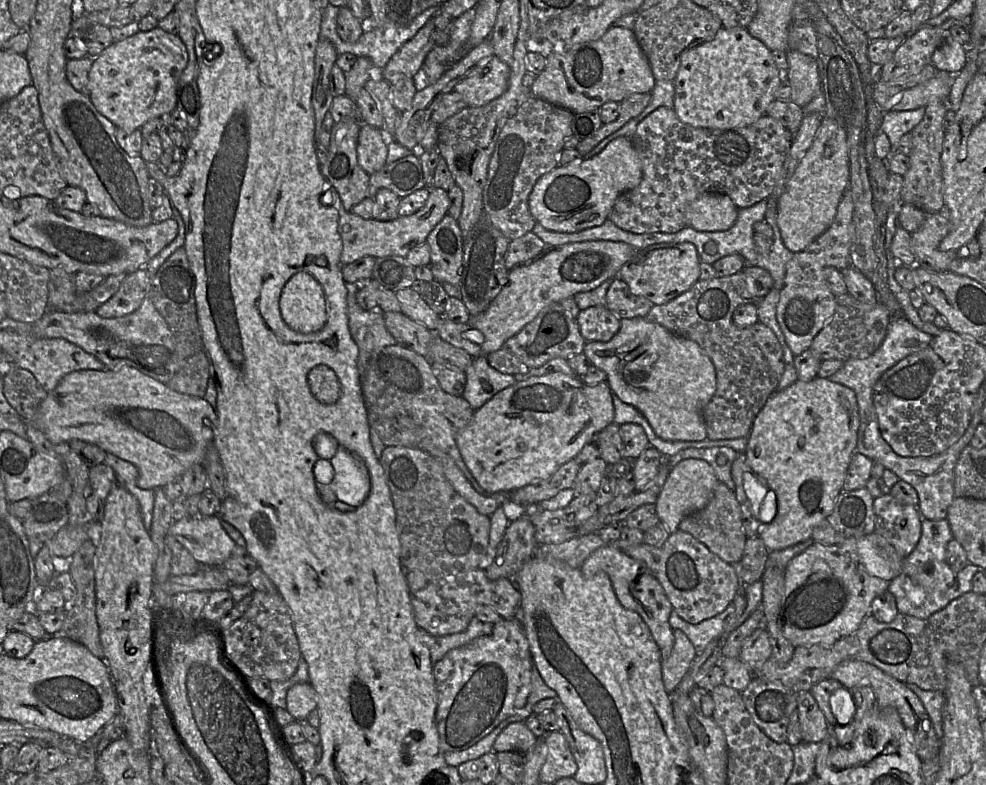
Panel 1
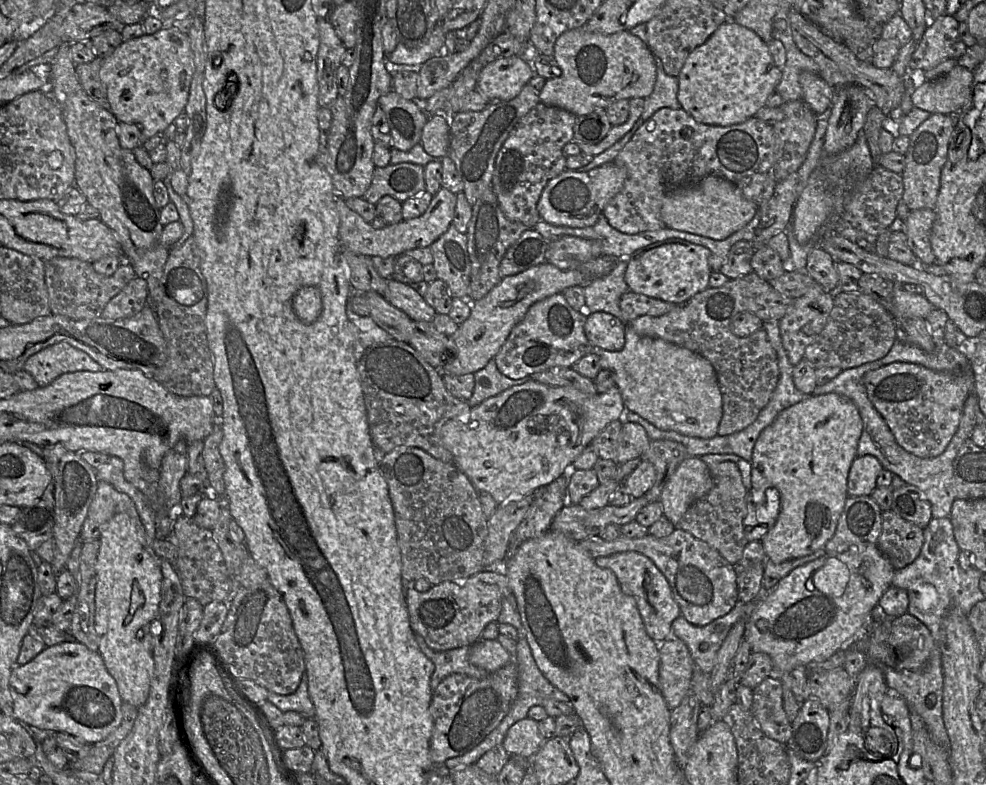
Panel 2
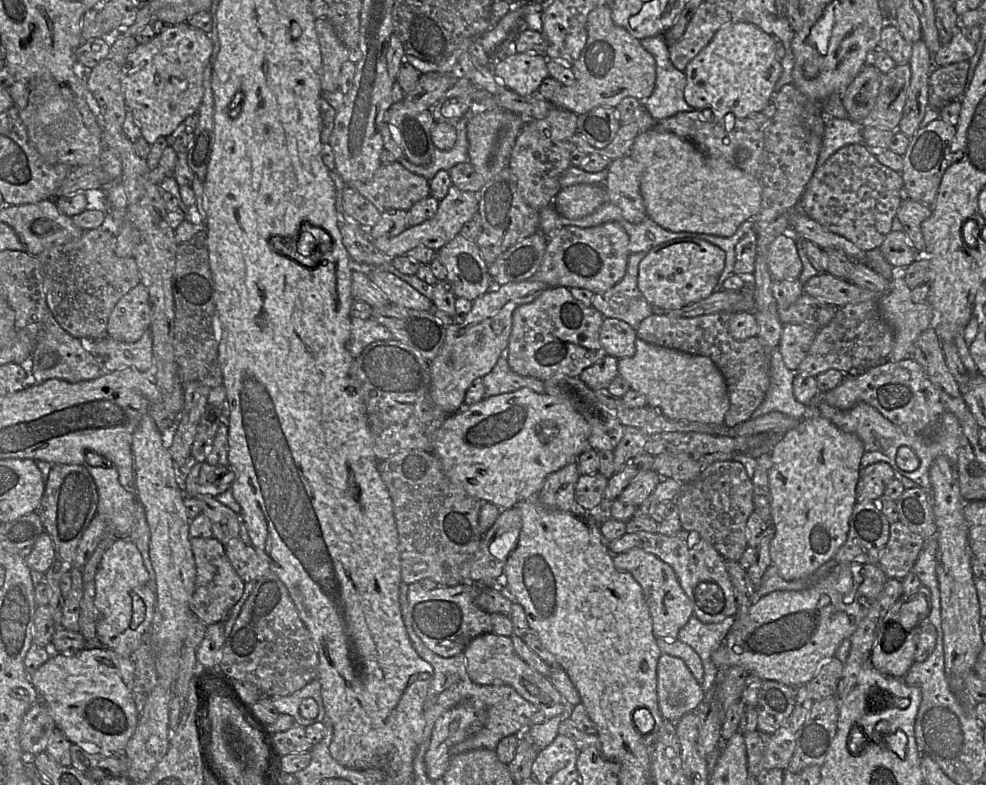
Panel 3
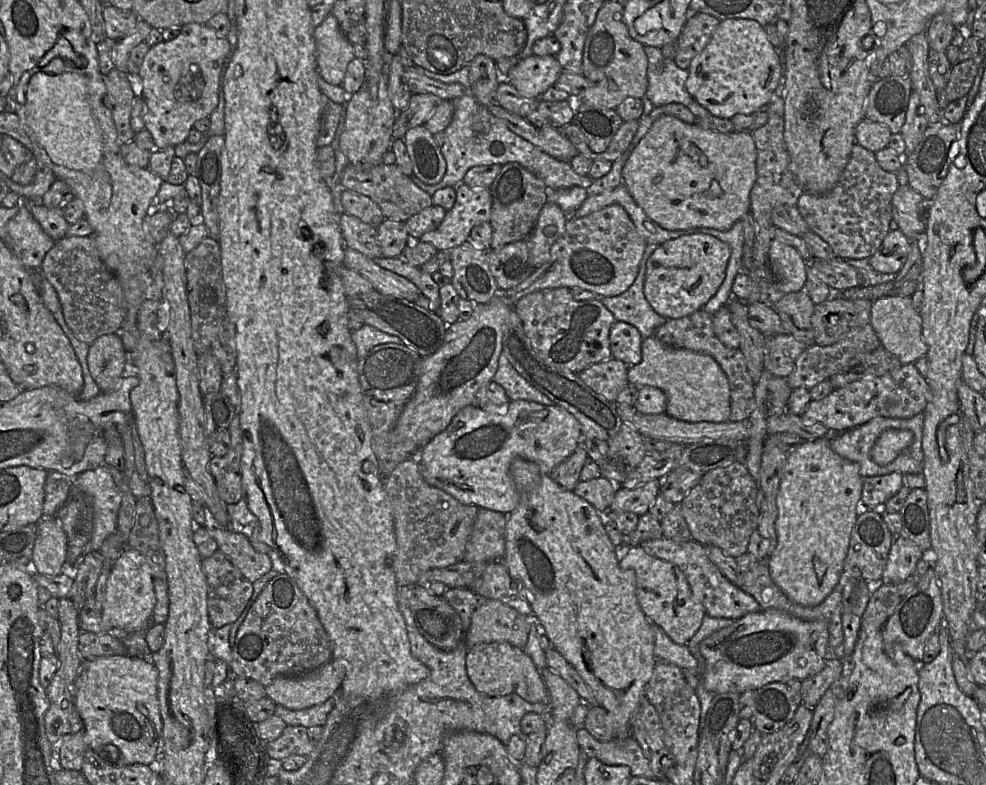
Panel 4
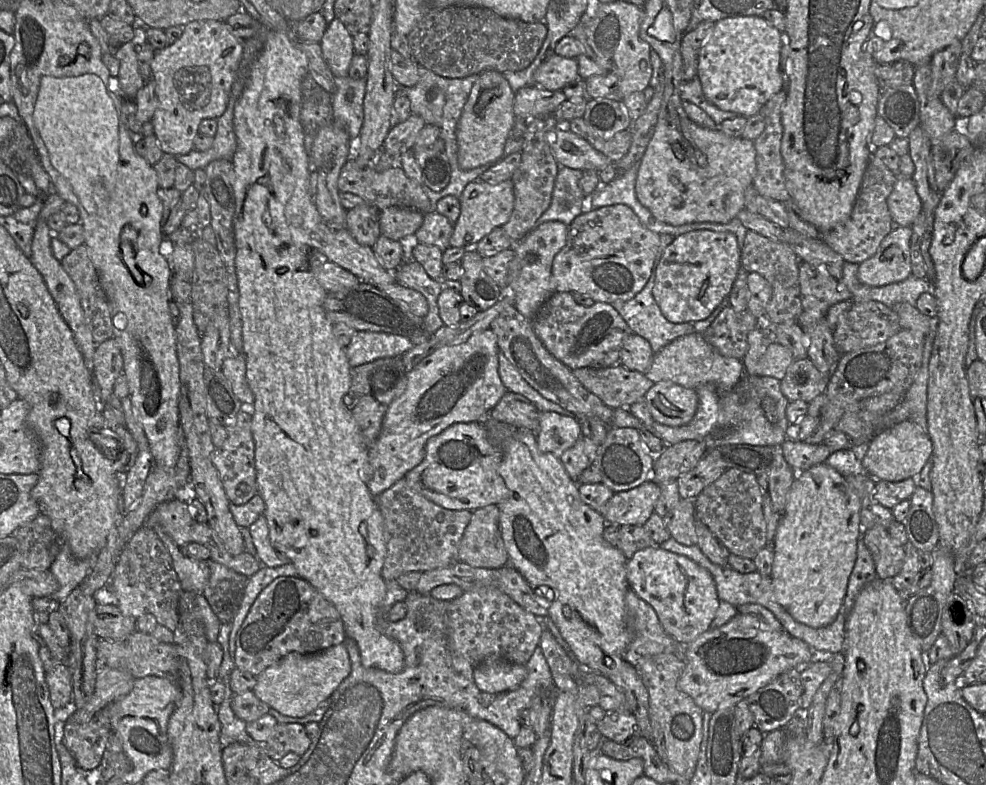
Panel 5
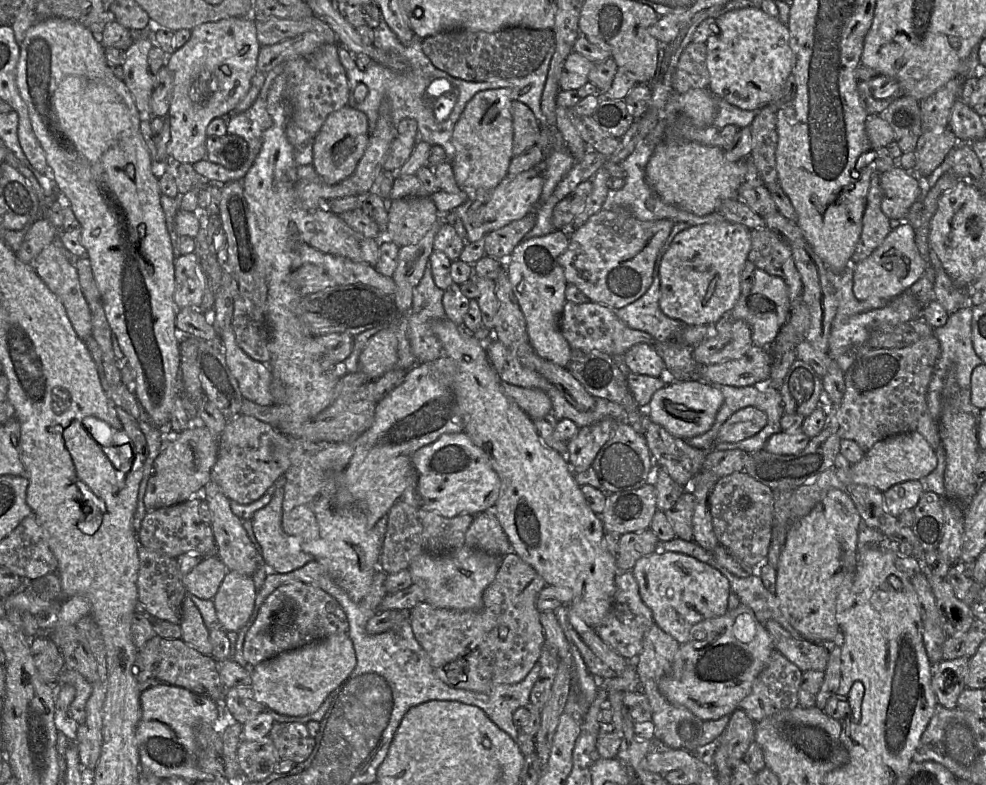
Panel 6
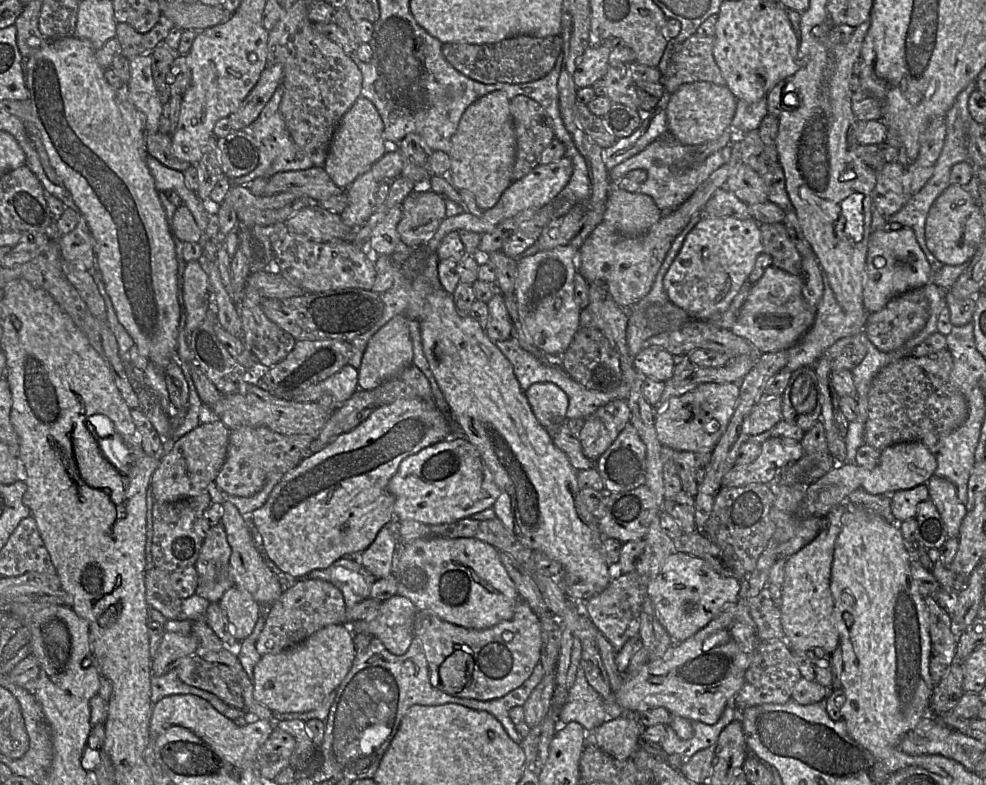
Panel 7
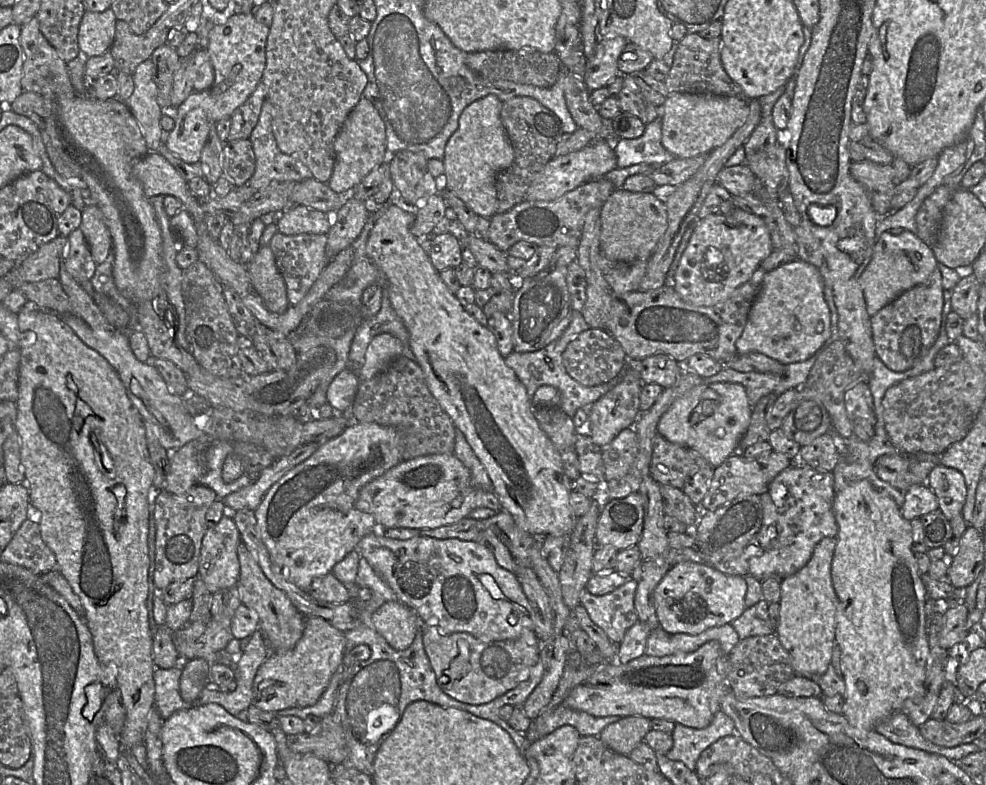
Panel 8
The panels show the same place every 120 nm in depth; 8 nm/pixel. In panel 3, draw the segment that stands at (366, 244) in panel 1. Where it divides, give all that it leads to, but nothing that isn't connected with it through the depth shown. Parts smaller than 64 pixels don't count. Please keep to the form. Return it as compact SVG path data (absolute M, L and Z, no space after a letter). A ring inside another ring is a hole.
M451 185L445 198L439 201L438 210L432 218L419 225L407 227L397 236L380 237L372 240L372 243L377 249L384 253L388 259L406 255L409 250L418 246L425 246L438 251L461 232L464 224L471 220L478 210L479 201L477 193L461 191Z

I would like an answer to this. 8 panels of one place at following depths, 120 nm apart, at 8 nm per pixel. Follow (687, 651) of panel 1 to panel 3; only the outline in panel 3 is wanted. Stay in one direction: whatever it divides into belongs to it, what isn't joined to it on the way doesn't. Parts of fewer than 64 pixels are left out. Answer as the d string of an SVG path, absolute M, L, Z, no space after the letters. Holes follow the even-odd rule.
M668 654L658 660L657 695L663 717L672 723L694 711L704 698L701 684L685 662Z

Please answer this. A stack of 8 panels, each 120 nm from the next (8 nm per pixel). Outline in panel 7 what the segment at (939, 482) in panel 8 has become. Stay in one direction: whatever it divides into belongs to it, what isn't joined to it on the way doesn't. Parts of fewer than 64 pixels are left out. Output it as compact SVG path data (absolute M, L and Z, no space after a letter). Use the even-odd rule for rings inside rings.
M933 475L927 487L929 499L943 519L948 538L959 538L960 526L967 510L965 504L958 499L956 486L946 478Z

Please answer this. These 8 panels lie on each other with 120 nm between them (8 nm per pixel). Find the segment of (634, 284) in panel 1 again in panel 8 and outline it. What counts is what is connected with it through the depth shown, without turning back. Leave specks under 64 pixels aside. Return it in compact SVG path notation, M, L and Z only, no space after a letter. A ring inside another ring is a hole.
M737 207L727 214L708 215L697 220L671 285L683 300L691 304L715 306L746 283L773 250L763 217Z

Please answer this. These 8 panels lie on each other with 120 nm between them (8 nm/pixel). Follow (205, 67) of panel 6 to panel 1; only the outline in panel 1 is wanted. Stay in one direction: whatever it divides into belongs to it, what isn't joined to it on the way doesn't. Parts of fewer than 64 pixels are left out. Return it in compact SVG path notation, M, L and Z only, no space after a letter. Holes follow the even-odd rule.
M156 27L114 41L93 59L88 74L88 97L95 108L117 128L127 133L147 121L176 109L177 81L187 66L186 46L177 34Z

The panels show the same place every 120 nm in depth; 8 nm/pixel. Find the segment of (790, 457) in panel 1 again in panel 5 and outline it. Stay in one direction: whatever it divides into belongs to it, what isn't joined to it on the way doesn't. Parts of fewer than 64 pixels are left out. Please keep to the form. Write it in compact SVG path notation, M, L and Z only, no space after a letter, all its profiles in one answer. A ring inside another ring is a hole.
M826 462L819 463L798 472L787 494L785 509L779 521L776 535L772 543L773 564L771 571L771 582L777 602L798 622L811 628L822 628L830 625L840 612L846 595L849 577L856 561L857 541L862 534L860 523L860 499L855 490L848 484L845 477Z

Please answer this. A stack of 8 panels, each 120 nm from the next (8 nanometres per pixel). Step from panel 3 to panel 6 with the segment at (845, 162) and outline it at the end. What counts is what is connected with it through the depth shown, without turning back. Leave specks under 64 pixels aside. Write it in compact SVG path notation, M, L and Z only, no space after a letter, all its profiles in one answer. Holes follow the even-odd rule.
M876 171L870 180L867 203L863 214L862 232L851 258L853 267L872 254L892 230L890 219L881 208L882 189L880 174L880 172Z

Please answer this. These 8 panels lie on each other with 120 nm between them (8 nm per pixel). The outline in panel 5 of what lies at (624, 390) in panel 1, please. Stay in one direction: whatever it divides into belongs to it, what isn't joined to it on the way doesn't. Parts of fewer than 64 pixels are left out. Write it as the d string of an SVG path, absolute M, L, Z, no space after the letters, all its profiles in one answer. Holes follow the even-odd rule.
M695 331L674 339L654 353L651 367L645 375L654 383L671 381L692 389L697 389L706 383L714 383L718 390L728 391L742 377L742 362L741 359L721 355L704 339L702 333Z

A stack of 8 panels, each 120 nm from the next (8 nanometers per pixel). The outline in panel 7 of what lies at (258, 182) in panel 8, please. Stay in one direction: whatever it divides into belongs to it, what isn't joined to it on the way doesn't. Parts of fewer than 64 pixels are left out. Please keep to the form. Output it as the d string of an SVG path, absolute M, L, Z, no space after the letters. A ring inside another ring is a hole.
M281 83L276 88L272 97L264 106L257 119L243 129L245 133L252 136L255 140L255 144L258 149L258 164L256 168L249 174L230 179L231 185L245 185L259 177L269 179L276 173L307 170L313 167L313 162L311 159L291 139L284 119L281 115L280 103L282 100L283 92L284 87Z

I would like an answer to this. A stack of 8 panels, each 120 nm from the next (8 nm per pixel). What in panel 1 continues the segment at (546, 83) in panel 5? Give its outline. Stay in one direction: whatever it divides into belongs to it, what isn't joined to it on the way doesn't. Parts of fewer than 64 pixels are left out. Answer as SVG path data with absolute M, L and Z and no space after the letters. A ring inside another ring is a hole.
M497 57L482 62L454 88L468 107L481 107L501 96L507 89L510 70Z

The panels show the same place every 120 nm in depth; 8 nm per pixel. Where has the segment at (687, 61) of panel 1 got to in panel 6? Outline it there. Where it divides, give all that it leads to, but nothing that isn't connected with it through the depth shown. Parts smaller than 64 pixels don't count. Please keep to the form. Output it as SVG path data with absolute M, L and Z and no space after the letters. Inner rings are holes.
M746 7L726 12L715 20L713 33L708 37L707 68L710 81L708 89L712 94L725 102L743 110L759 110L771 103L773 97L787 77L792 73L795 55L790 47L788 27L778 18L772 17L761 8Z

